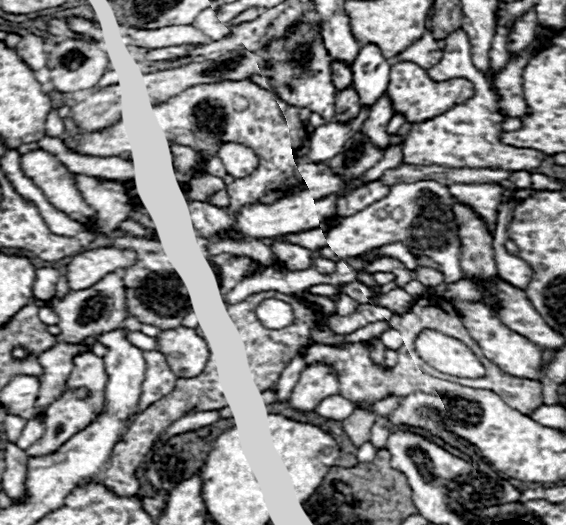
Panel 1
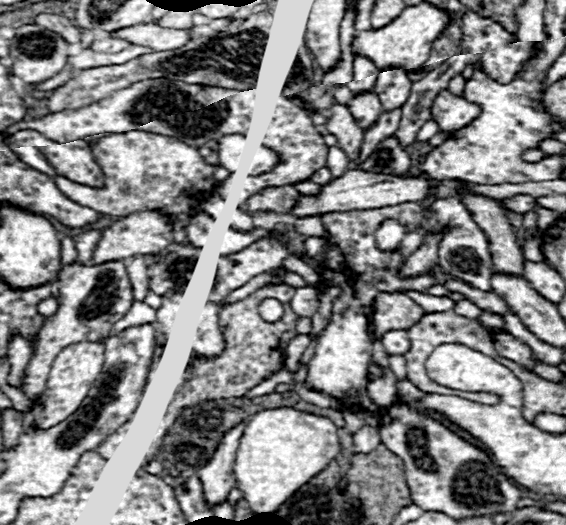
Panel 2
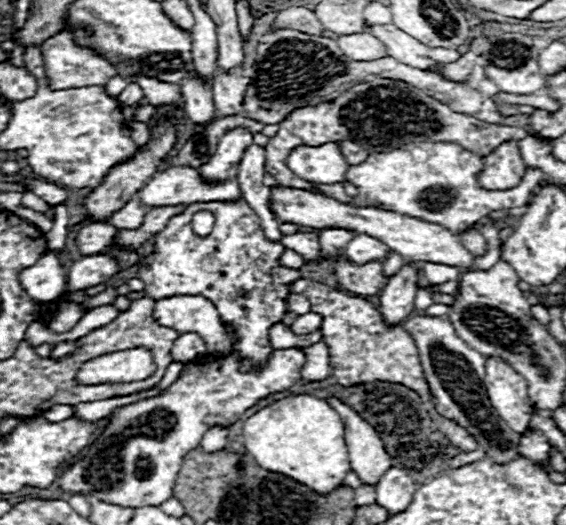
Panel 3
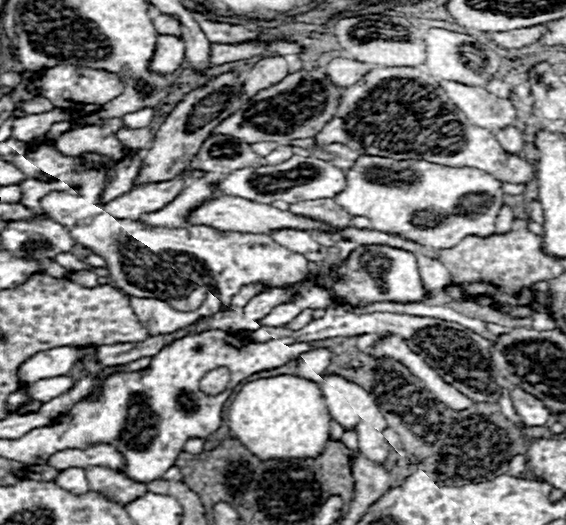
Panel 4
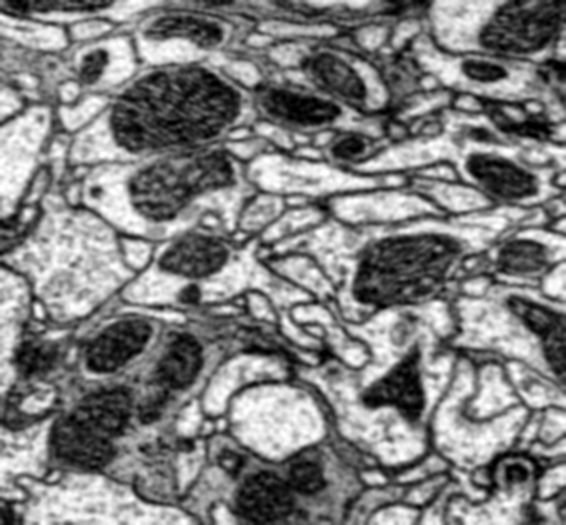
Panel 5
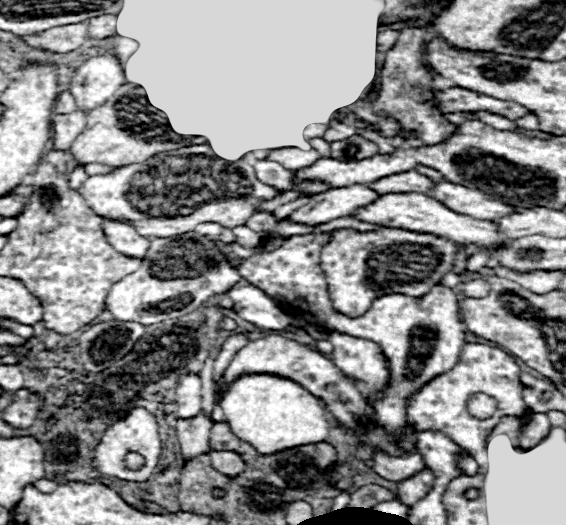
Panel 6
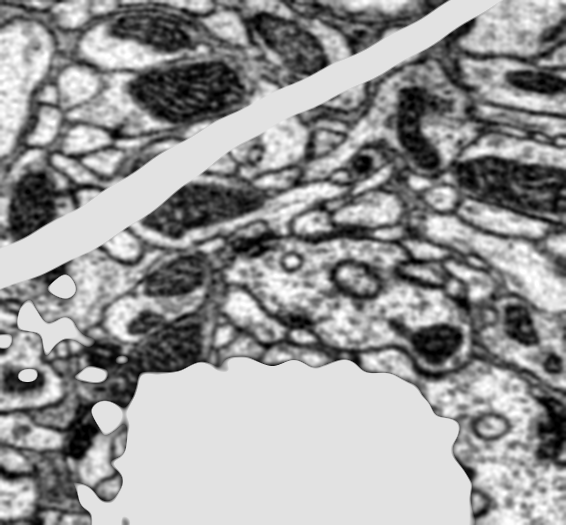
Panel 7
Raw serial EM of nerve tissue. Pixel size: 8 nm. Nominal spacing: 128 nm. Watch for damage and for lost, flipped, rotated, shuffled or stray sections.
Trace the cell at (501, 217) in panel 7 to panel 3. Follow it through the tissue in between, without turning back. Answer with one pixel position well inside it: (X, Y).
(177, 185)

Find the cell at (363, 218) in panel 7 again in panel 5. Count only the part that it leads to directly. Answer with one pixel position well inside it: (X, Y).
(295, 220)

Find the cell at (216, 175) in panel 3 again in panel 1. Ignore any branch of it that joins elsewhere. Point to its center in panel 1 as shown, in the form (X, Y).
(303, 76)

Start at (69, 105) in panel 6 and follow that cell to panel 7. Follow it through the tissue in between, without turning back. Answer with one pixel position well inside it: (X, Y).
(48, 95)

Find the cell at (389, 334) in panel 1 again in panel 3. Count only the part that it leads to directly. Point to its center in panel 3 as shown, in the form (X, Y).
(189, 346)

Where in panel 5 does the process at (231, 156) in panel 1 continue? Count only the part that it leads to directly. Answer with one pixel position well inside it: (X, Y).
(274, 173)

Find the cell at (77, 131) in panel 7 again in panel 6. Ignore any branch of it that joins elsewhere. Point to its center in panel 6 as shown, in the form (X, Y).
(77, 177)

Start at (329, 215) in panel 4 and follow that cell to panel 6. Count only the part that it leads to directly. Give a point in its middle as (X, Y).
(264, 223)

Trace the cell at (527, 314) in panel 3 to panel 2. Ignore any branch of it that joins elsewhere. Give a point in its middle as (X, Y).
(91, 301)

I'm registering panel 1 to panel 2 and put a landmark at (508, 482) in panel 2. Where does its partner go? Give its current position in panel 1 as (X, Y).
(497, 465)

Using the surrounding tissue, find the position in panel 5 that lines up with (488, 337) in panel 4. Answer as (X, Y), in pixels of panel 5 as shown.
(88, 328)

